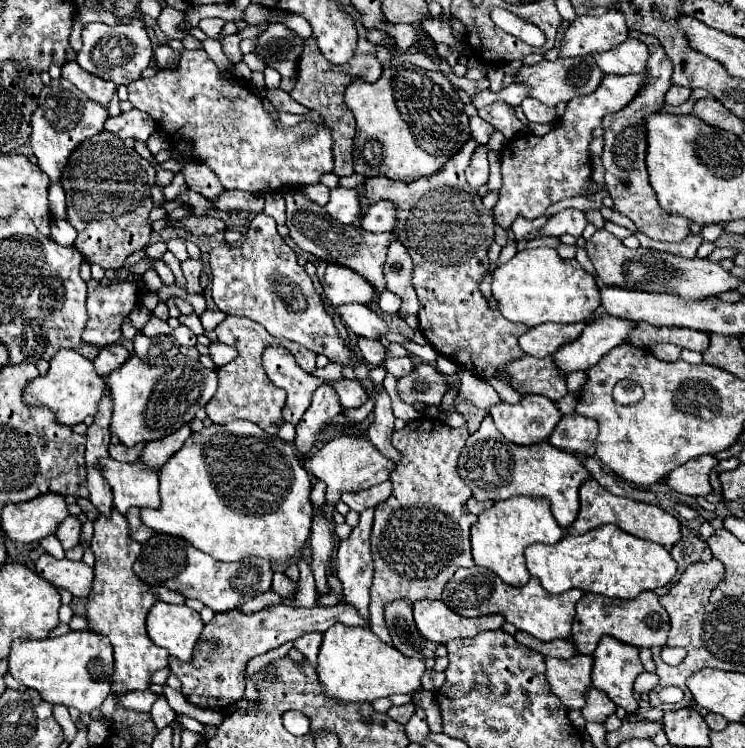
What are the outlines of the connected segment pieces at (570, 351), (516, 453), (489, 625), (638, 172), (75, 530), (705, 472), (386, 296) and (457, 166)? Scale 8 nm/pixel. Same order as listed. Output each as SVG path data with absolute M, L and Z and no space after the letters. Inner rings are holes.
M597 317L589 321L573 343L563 345L553 357L557 361L557 367L569 375L573 371L585 371L591 365L595 365L605 353L609 353L613 347L627 341L629 333L637 327L637 323L619 319L619 317Z
M485 417L481 427L467 439L463 453L459 457L459 475L471 487L477 501L501 501L515 495L547 499L551 513L557 523L567 529L579 513L579 487L591 473L585 469L583 461L573 453L563 453L547 441L523 447L509 443L493 425L491 417Z
M417 601L413 605L415 625L417 631L433 641L433 643L447 643L457 637L475 637L479 631L495 631L501 629L505 623L499 615L485 615L485 617L457 617L443 601Z
M631 31L631 37L643 41L649 49L649 61L645 71L647 83L641 87L641 91L635 95L635 99L627 107L623 107L619 113L609 113L607 117L603 117L605 147L603 147L601 159L605 167L605 187L615 201L613 209L629 217L643 235L655 241L679 243L689 235L689 221L683 217L671 217L669 213L663 213L663 209L659 209L655 191L649 185L649 175L645 169L645 153L647 153L645 117L661 111L663 107L663 97L671 87L671 61L665 57L663 47L659 45L659 41L655 41L655 37L643 35L639 31Z
M69 515L61 521L61 525L57 527L57 539L61 541L63 549L71 549L75 545L79 545L79 533L81 533L81 523L77 517Z
M701 455L695 457L691 461L687 461L685 465L677 467L675 471L671 471L665 477L665 483L681 493L681 495L707 495L711 493L711 485L709 485L709 471L717 465L717 459L713 455Z
M385 291L385 293L381 295L381 299L379 299L379 309L381 309L383 313L387 313L387 315L393 315L393 313L399 309L399 299L395 297L395 293Z
M473 137L431 177L403 185L387 177L371 177L365 181L365 197L369 203L381 199L391 201L397 209L395 239L407 247L413 261L411 283L419 299L419 329L425 339L451 361L469 369L475 377L499 377L509 383L503 369L507 361L523 355L517 339L529 329L523 323L507 321L499 311L493 311L479 291L489 259L487 247L493 241L495 217L481 203L477 189L467 185L465 167L479 143Z

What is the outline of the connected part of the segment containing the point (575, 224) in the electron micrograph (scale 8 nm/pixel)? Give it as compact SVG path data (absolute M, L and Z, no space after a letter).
M565 209L557 215L551 215L547 219L547 223L535 231L529 233L529 239L537 239L537 237L561 237L565 233L573 235L573 237L581 237L583 229L587 225L587 219L581 211L577 209Z

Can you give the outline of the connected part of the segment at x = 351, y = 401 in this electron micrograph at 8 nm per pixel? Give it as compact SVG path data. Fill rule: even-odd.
M339 379L339 381L327 381L327 385L335 389L335 393L339 395L339 403L341 403L343 409L361 407L367 401L367 393L363 391L363 387L357 381Z

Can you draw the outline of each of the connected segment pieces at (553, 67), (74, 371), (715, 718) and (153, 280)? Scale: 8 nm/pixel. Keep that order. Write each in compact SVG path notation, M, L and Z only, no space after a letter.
M591 55L575 57L575 59L555 59L555 61L539 61L535 65L523 65L515 75L517 83L529 85L529 97L539 99L541 103L555 107L557 103L569 103L575 97L583 97L593 93L603 79L601 69L595 65Z
M61 349L53 359L49 373L43 377L35 377L27 383L23 391L23 401L29 407L47 407L55 413L55 421L61 425L77 425L85 417L97 413L99 397L103 395L105 381L93 369L93 363L81 357L75 349Z
M707 713L705 715L705 723L713 729L713 731L723 731L727 727L727 719L717 715L717 713Z
M149 269L149 271L143 275L143 281L145 281L145 287L147 287L149 291L159 291L159 289L163 287L159 275L157 275L153 269Z

